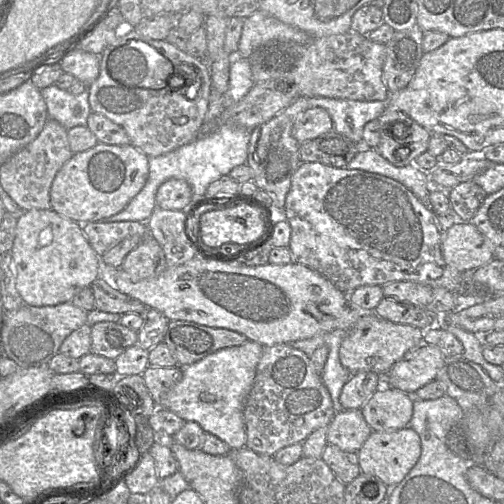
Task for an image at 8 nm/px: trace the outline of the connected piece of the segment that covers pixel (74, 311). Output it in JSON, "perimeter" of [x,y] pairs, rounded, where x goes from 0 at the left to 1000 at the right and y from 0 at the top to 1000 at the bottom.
{"perimeter":[[[141,599],[105,607],[56,607],[44,603],[36,613],[8,617],[2,651],[6,702],[28,714],[40,730],[93,726],[117,698],[129,671],[167,643],[181,649],[194,639],[236,639],[240,625],[204,619],[190,611],[175,621]]]}

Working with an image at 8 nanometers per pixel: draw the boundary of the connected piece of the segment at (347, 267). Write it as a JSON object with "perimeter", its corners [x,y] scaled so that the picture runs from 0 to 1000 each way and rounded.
{"perimeter":[[[599,321],[579,349],[577,371],[565,395],[562,421],[554,427],[554,433],[563,433],[577,450],[577,470],[571,492],[577,500],[581,522],[597,524],[631,540],[688,585],[714,567],[758,567],[780,558],[819,558],[847,565],[857,573],[883,571],[897,579],[927,579],[923,577],[921,542],[931,540],[911,540],[895,532],[887,526],[877,506],[875,480],[883,442],[859,423],[849,407],[835,401],[810,373],[768,349],[685,331],[667,333],[629,321]]]}

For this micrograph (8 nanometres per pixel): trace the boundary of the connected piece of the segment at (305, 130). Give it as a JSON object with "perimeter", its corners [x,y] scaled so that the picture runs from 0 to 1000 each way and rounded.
{"perimeter":[[[619,212],[599,222],[581,252],[581,270],[597,286],[661,258],[661,240],[647,216]]]}

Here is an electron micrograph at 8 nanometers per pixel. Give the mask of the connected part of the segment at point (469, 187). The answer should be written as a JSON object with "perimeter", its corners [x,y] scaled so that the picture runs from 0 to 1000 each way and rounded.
{"perimeter":[[[940,359],[917,361],[887,377],[899,431],[911,438],[935,438],[966,389]]]}

